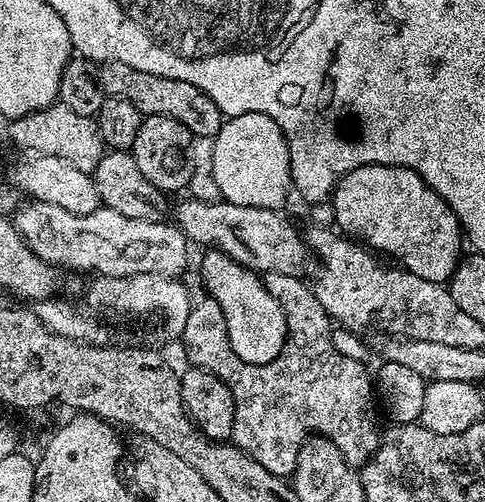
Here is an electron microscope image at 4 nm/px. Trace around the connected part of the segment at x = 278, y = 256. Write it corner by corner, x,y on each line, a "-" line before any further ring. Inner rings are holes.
185,198
176,208
174,223
176,227
182,229
186,239
193,245
204,244
205,249
216,249
227,253
236,262
248,267
251,271
259,274
267,274
270,271
277,271
278,274
287,276
303,277
304,271
308,268
310,261
310,249
307,239
299,232
290,221
284,217
285,213
277,209
260,209
252,205
229,204
221,198
214,202
202,202

